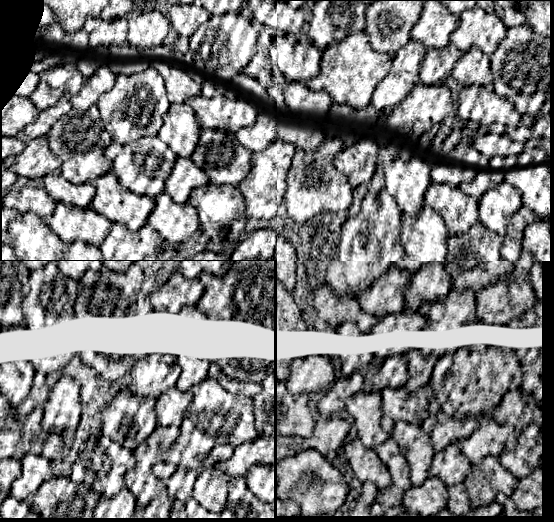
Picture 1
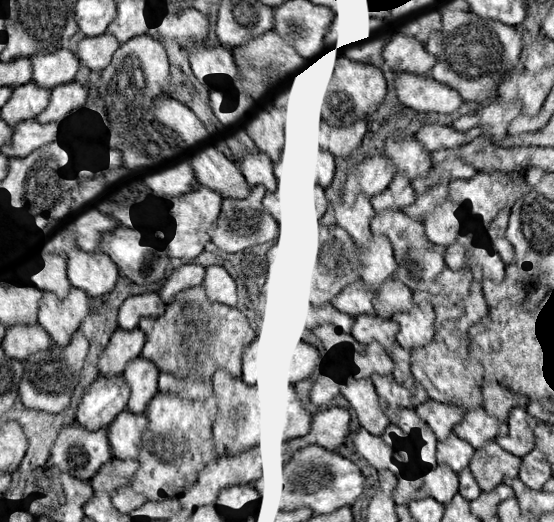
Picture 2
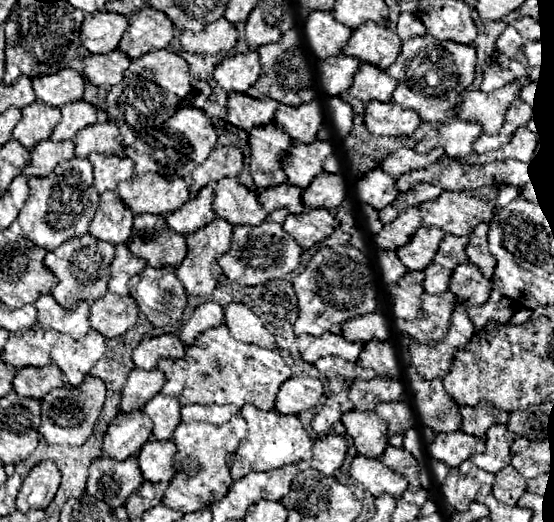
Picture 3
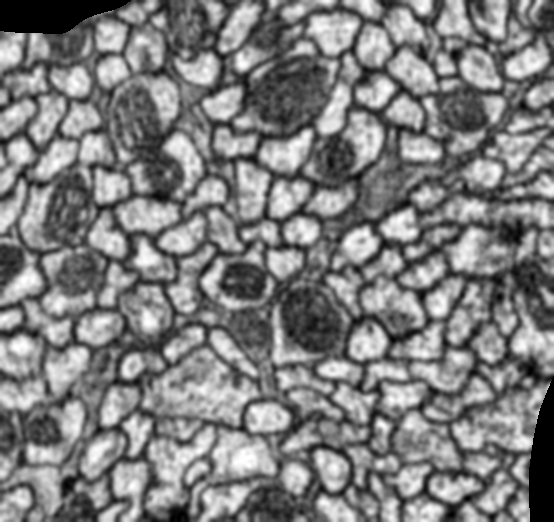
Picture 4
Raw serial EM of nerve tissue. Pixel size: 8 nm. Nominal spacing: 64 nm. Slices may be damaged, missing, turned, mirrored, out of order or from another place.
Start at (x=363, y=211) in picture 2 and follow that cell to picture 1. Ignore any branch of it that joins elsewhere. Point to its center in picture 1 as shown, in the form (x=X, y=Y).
(x=407, y=182)

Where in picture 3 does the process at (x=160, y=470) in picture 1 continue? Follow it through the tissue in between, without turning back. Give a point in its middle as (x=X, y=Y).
(x=158, y=518)

